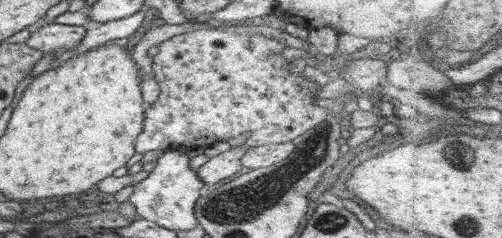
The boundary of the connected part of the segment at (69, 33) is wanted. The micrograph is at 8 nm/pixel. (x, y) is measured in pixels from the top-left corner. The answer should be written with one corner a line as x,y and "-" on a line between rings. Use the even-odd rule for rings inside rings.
47,24
39,30
31,30
24,44
42,52
50,54
56,50
74,50
81,43
87,26

